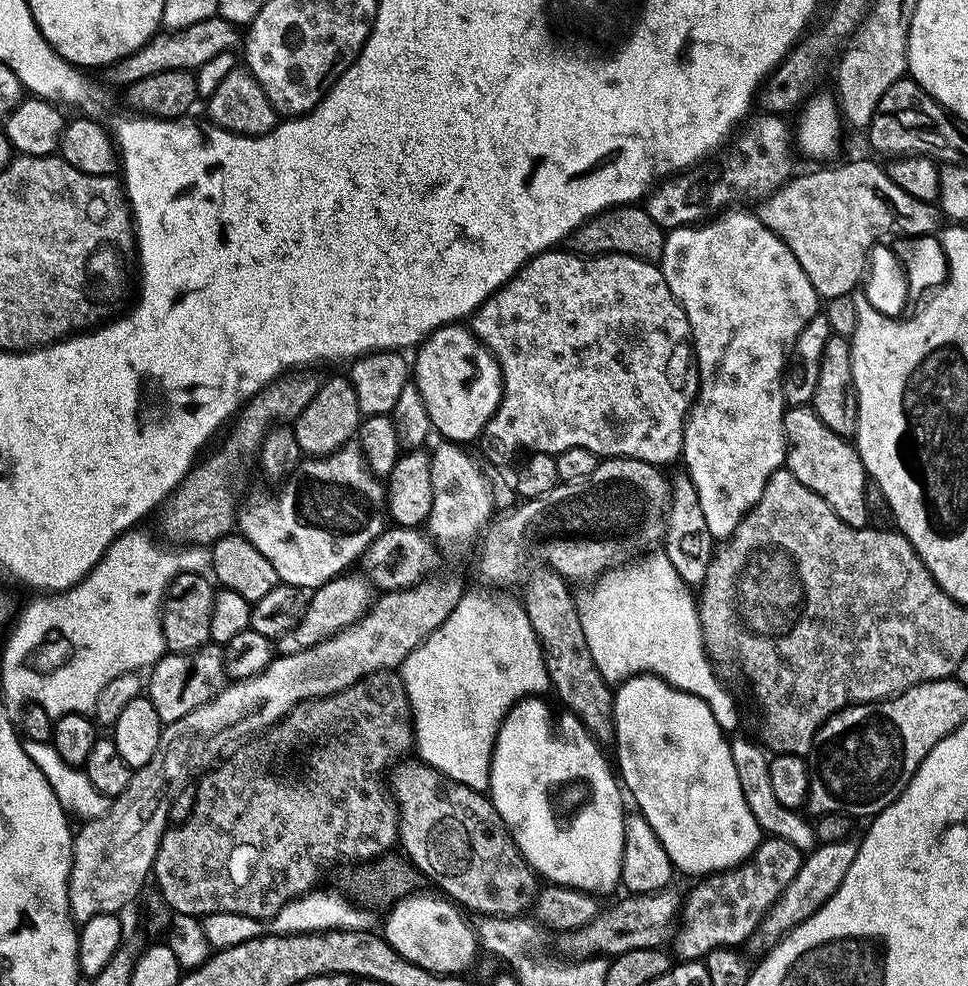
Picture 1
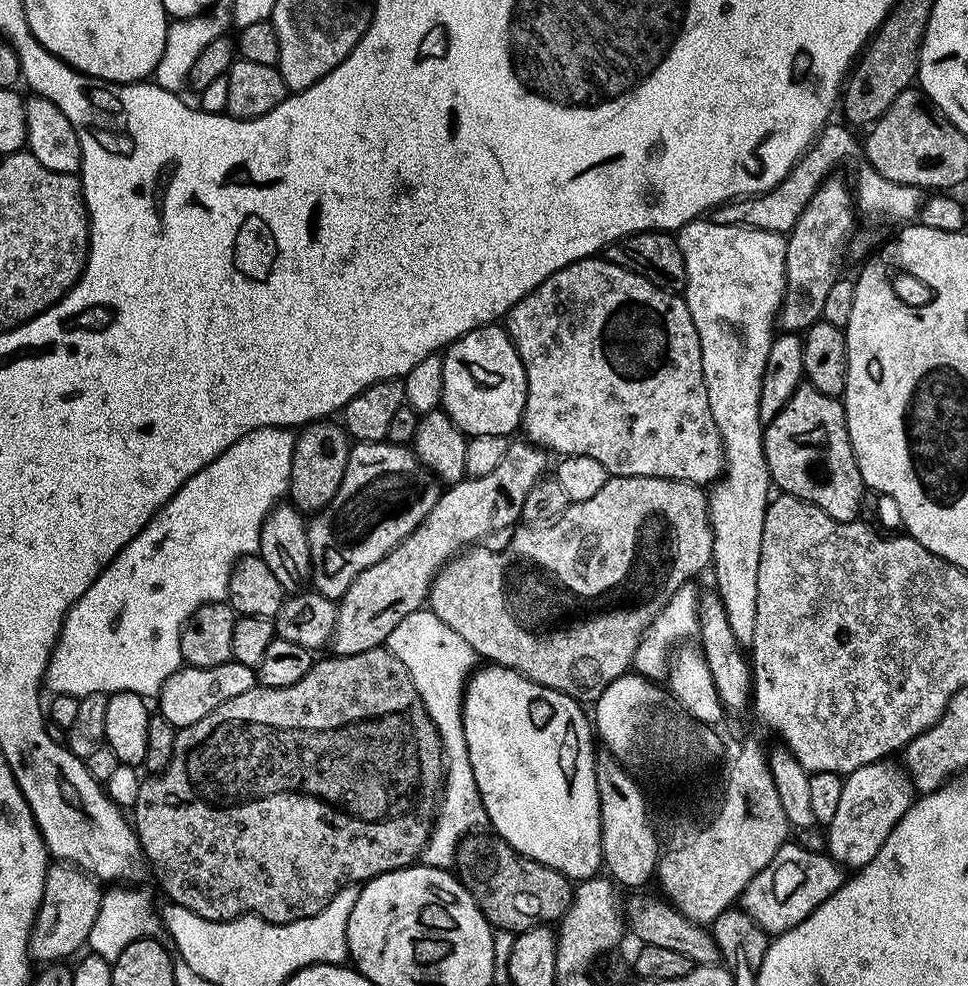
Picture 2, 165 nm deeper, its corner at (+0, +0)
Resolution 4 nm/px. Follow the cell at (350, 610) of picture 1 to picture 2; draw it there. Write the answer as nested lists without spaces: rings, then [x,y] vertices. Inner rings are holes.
[[[519,439],[509,443],[502,462],[490,474],[465,478],[445,487],[434,502],[434,510],[426,514],[421,524],[401,544],[394,546],[390,554],[362,570],[350,582],[350,590],[340,597],[336,610],[336,625],[330,641],[335,655],[362,654],[362,650],[381,647],[402,618],[425,607],[434,578],[449,560],[479,545],[483,541],[480,539],[495,528],[511,529],[520,520],[526,494],[549,471],[550,456],[527,439]]]

